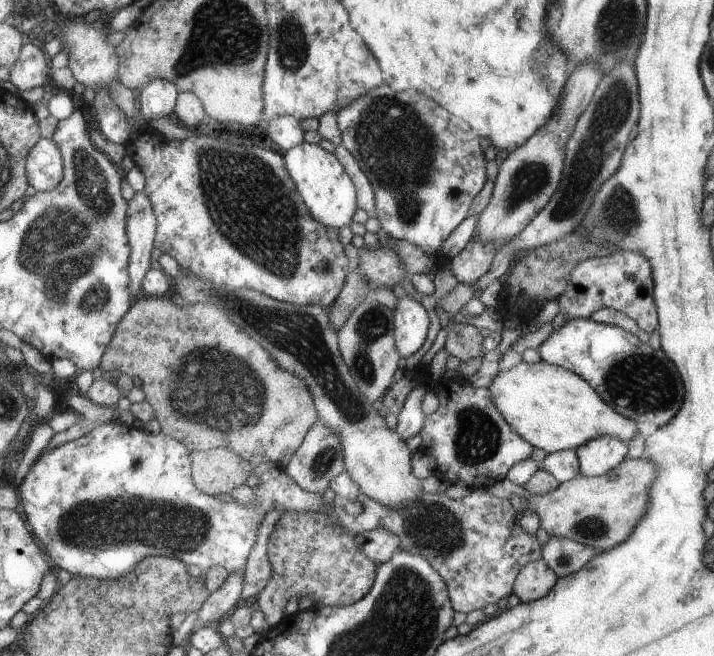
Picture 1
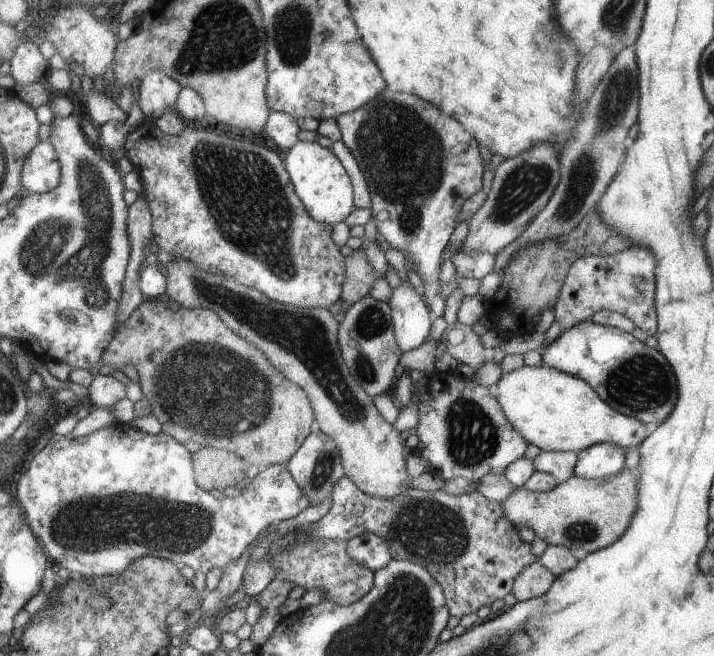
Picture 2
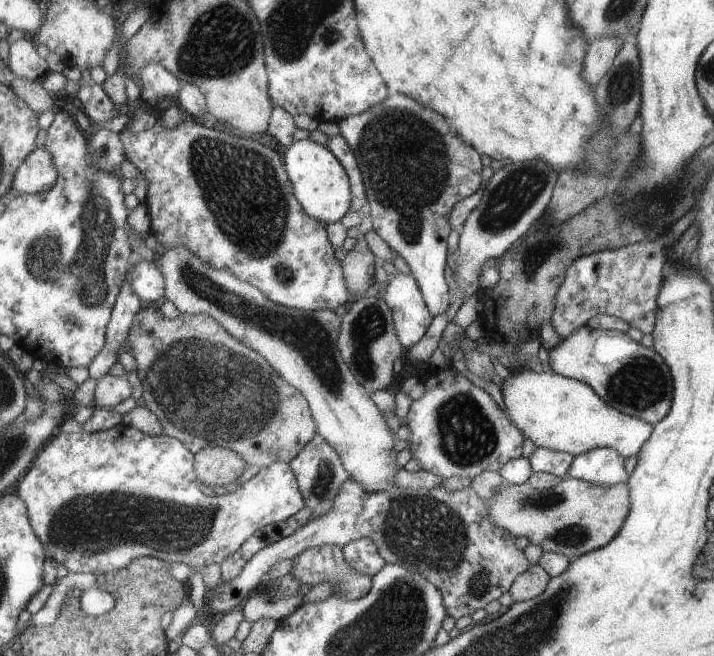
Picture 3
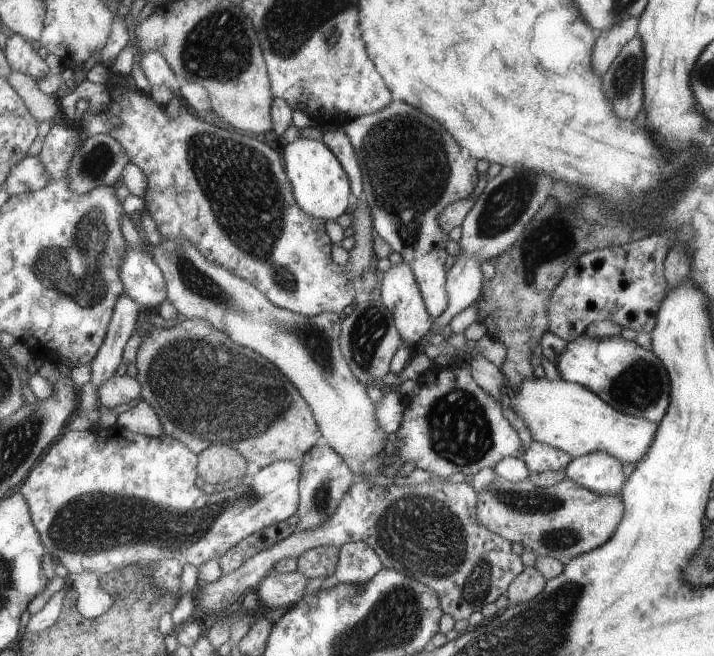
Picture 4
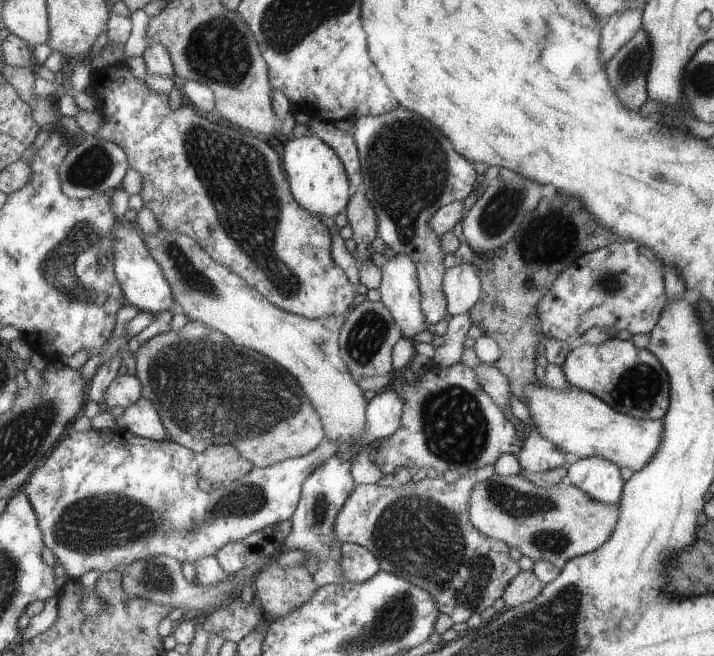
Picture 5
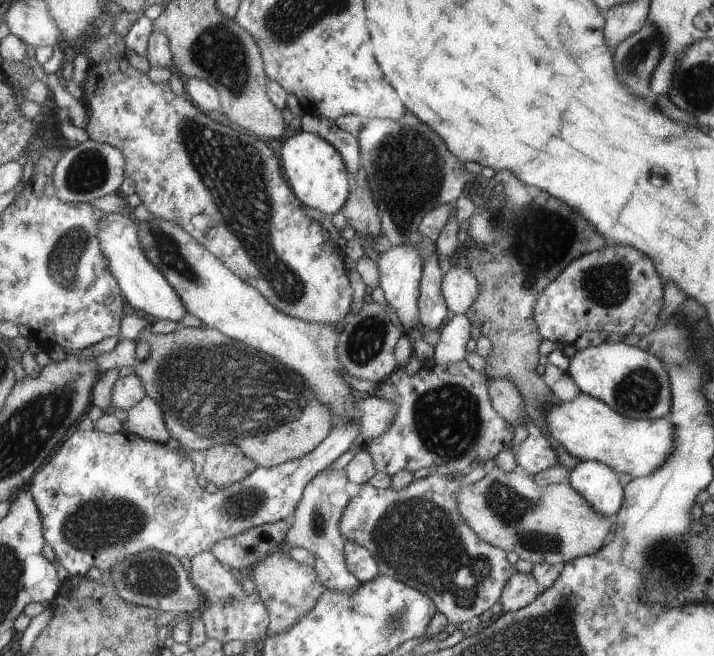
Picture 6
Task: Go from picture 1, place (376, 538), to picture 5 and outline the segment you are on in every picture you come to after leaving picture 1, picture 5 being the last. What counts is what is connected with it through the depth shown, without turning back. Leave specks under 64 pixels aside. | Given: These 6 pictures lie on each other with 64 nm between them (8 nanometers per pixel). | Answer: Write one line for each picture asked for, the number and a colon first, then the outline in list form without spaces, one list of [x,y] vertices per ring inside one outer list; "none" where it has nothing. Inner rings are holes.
2: [[[377,534],[359,536],[347,544],[349,556],[353,556],[353,560],[357,560],[359,564],[367,566],[373,572],[379,572],[381,568],[389,566],[395,560],[389,548],[391,544],[383,536],[377,536]]]
3: [[[363,538],[353,544],[347,544],[345,556],[347,556],[349,564],[353,564],[355,570],[359,570],[367,576],[379,574],[389,564],[389,560],[381,554],[381,548],[379,548],[379,544],[375,544],[373,538]]]
4: [[[345,544],[341,548],[339,570],[335,576],[323,582],[323,590],[335,588],[337,584],[367,584],[381,570],[385,570],[385,564],[371,544]]]
5: [[[343,544],[343,558],[341,558],[343,582],[365,584],[383,570],[381,566],[383,566],[381,558],[367,546]]]

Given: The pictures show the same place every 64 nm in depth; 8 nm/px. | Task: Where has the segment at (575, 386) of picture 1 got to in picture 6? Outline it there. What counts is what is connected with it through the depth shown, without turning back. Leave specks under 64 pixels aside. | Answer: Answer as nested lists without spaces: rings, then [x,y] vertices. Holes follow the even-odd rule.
[[[579,394],[575,400],[567,402],[553,402],[543,408],[543,418],[551,438],[563,444],[569,454],[581,462],[605,462],[619,474],[633,474],[635,478],[645,478],[657,472],[675,448],[669,416],[661,420],[633,420],[591,394]]]

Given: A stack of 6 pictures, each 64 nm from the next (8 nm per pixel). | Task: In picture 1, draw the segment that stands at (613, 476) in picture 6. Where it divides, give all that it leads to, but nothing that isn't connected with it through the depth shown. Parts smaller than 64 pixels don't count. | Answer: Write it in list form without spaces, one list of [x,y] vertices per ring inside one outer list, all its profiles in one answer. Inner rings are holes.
[[[599,436],[589,444],[583,444],[577,454],[583,478],[599,478],[611,474],[623,460],[627,460],[629,444],[615,436]]]

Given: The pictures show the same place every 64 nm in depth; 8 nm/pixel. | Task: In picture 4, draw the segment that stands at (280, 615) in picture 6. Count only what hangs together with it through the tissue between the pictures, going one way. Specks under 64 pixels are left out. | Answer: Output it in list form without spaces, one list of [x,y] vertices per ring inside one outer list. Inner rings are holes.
[[[299,570],[287,574],[273,572],[269,578],[265,578],[265,582],[261,582],[257,592],[263,604],[269,608],[275,610],[279,610],[281,606],[295,608],[307,596],[307,580],[309,578]]]

